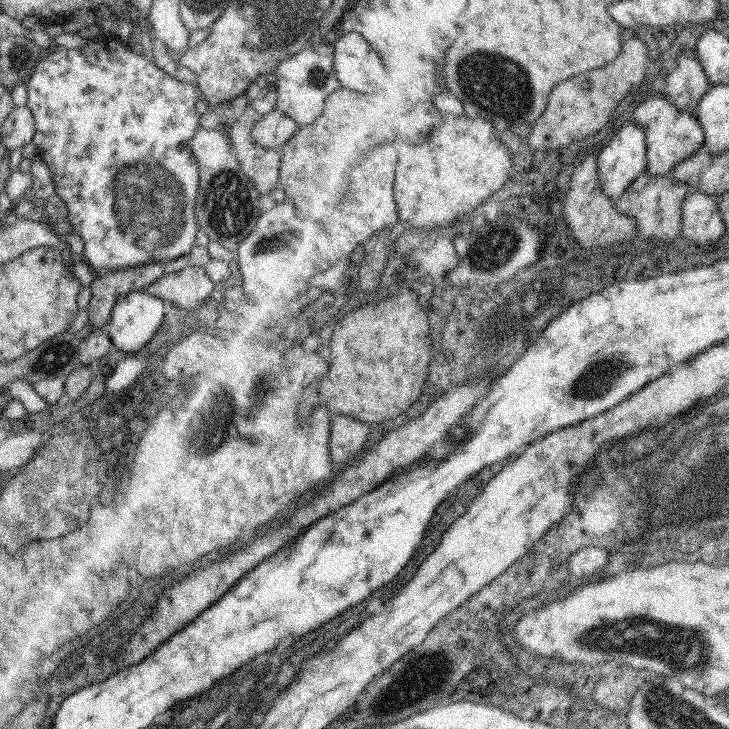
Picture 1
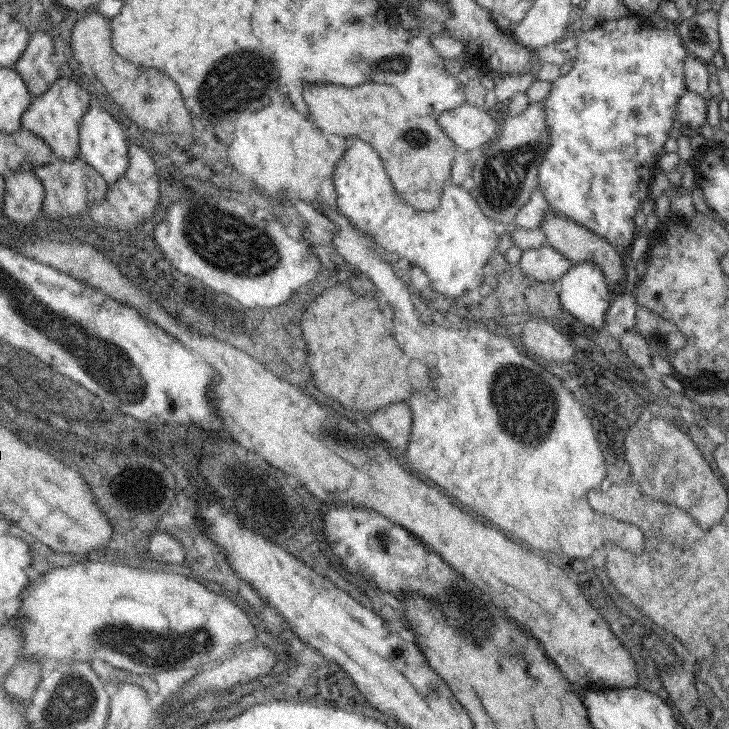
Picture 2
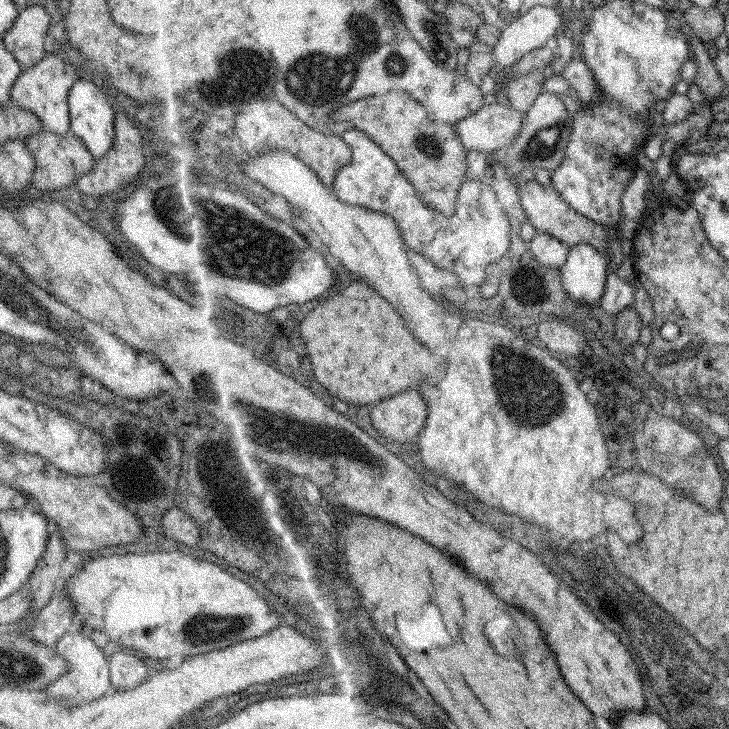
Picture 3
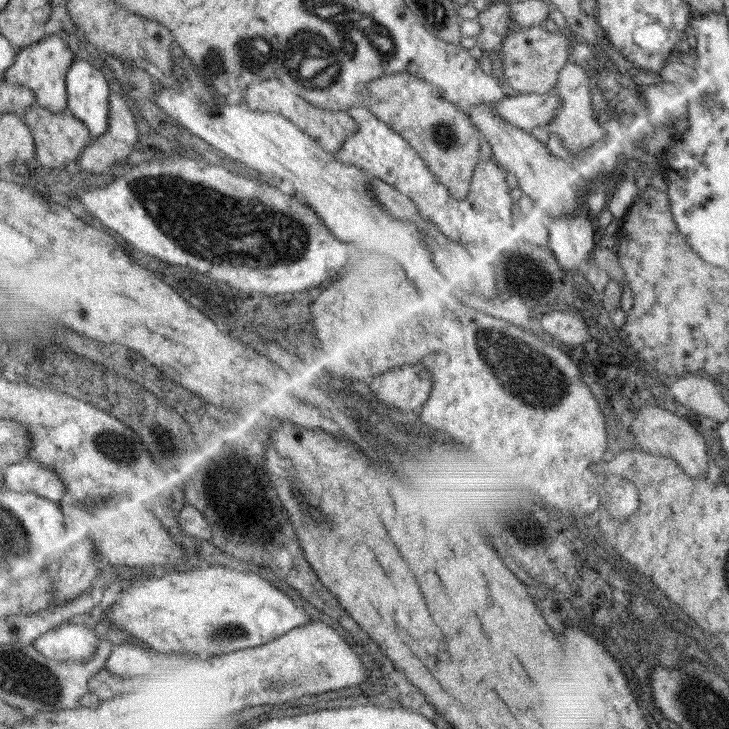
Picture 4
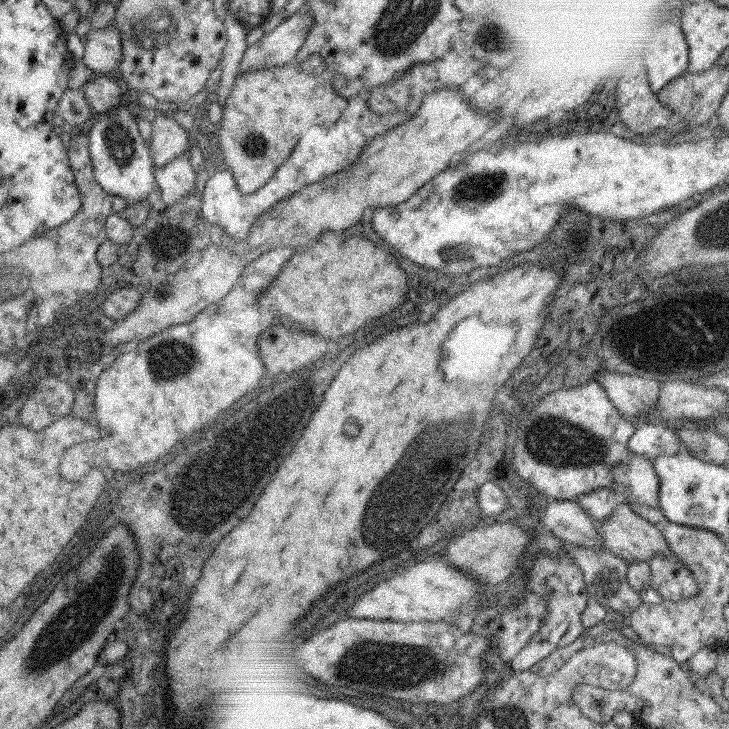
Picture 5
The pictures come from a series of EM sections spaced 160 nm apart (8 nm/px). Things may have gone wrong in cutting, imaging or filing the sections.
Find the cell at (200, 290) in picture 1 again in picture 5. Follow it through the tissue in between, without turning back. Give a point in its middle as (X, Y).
(177, 179)

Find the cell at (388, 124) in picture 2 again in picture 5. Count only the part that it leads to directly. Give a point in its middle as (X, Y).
(269, 109)

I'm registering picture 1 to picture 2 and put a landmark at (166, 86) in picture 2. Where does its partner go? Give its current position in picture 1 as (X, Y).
(566, 80)

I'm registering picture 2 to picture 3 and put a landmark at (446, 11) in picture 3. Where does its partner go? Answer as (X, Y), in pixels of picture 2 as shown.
(444, 4)

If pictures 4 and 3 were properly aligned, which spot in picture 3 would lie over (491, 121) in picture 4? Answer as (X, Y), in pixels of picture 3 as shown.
(487, 132)

